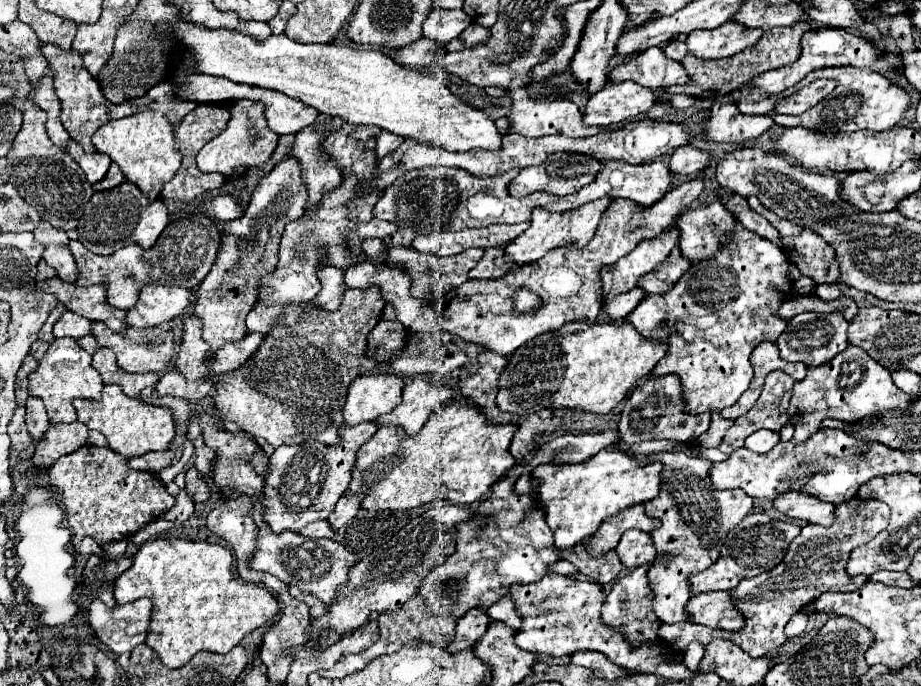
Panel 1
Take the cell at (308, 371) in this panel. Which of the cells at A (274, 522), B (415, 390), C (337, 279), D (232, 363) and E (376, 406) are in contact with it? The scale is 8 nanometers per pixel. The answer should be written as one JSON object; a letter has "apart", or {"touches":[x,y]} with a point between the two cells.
{"A":{"touches":[316,441]},"B":"apart","C":{"touches":[333,310]},"D":{"touches":[247,358]},"E":{"touches":[347,392]}}

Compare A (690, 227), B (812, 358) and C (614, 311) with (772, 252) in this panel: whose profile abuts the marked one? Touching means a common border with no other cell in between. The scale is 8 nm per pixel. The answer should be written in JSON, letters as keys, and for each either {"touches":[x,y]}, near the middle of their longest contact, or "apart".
{"A":{"touches":[720,246]},"B":{"touches":[783,331]},"C":{"touches":[636,307]}}

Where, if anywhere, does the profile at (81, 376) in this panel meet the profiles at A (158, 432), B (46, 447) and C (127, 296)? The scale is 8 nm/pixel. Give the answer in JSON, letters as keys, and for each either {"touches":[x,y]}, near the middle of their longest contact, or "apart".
{"A":{"touches":[85,398]},"B":{"touches":[63,422]},"C":"apart"}

